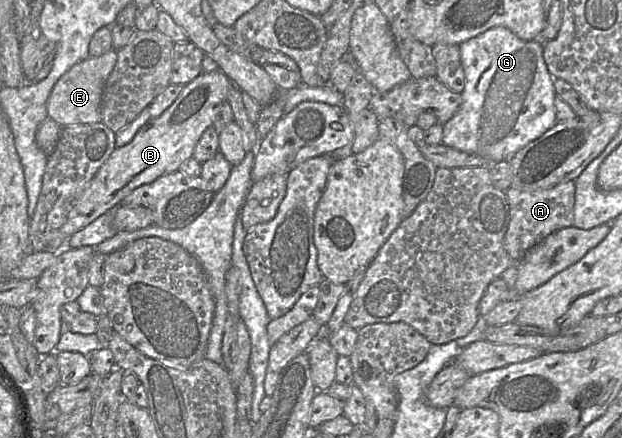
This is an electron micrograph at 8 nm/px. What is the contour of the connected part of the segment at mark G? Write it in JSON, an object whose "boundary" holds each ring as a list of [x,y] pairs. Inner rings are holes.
{"boundary":[[[504,27],[491,28],[459,45],[465,73],[462,103],[456,114],[444,123],[442,144],[478,155],[495,164],[507,161],[519,150],[540,138],[556,124],[554,78],[544,60],[541,40],[525,41]]]}

